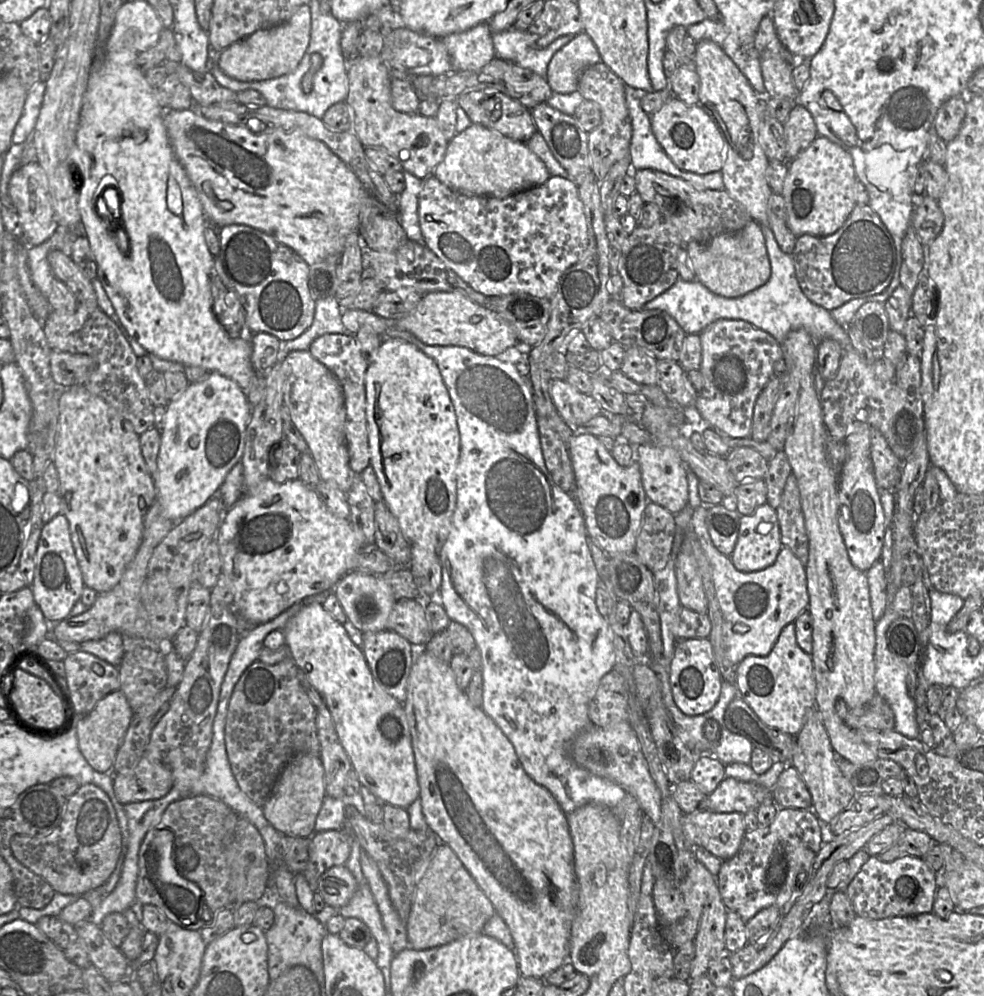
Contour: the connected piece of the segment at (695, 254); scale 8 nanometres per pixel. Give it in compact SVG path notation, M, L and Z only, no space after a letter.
M754 220L738 232L720 234L708 243L691 241L685 248L695 278L714 294L737 298L761 287L770 278L765 238L760 225Z

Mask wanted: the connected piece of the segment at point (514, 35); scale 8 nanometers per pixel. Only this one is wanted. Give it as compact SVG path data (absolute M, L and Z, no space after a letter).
M512 27L493 33L494 57L512 62L546 78L548 64L552 56L574 36L564 35L543 49L535 49L529 46L527 30L518 30Z

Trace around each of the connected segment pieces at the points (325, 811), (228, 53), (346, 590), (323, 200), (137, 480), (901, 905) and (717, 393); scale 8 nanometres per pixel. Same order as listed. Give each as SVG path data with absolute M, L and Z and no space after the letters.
M360 792L355 795L345 795L333 798L325 795L320 811L316 817L314 832L340 830L345 820L345 808L355 806L361 815L365 814L365 804Z
M309 4L300 6L291 18L274 27L259 30L220 53L217 65L230 78L242 82L264 81L293 72L303 58L310 41Z
M350 571L339 580L333 592L340 601L347 619L362 633L388 629L389 616L397 600L383 579L374 574Z
M194 106L188 110L165 110L164 123L175 155L194 185L208 223L217 228L226 225L246 225L260 230L297 253L311 266L329 257L341 257L348 235L360 231L360 210L368 191L352 170L328 146L299 131L275 130L270 133L253 133L245 127L225 124L203 117Z
M75 385L62 389L59 400L60 414L58 433L53 453L53 462L59 477L58 494L61 500L61 513L66 516L69 522L71 541L82 572L85 586L92 588L97 593L103 593L112 590L119 583L126 567L134 558L142 541L144 516L156 501L156 487L142 455L139 442L140 435L134 431L132 424L113 406L108 404L101 397L89 392L83 385Z
M870 856L846 887L846 894L857 916L884 919L932 913L937 889L936 871L930 869L921 857L904 856L885 862Z
M740 319L716 320L701 331L699 336L702 346L702 361L699 370L702 373L704 385L696 397L695 410L703 423L718 432L723 432L731 438L750 437L754 406L758 395L777 372L778 364L782 362L781 344L768 332Z

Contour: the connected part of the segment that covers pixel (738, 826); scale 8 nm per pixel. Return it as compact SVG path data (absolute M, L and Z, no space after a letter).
M709 809L683 815L683 831L691 847L701 846L722 861L736 855L746 834L744 815L737 812L717 813Z

